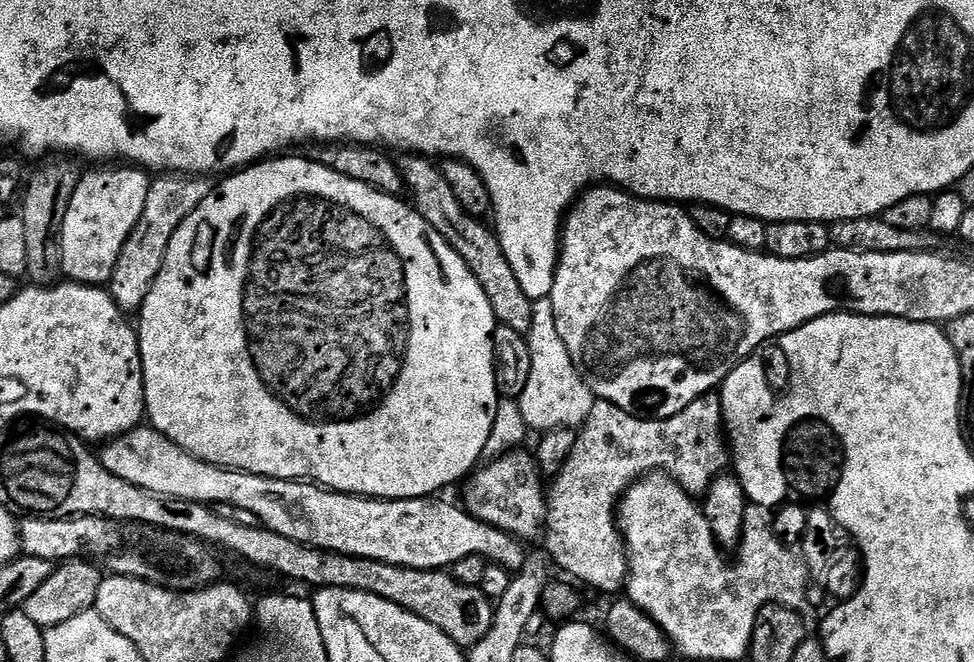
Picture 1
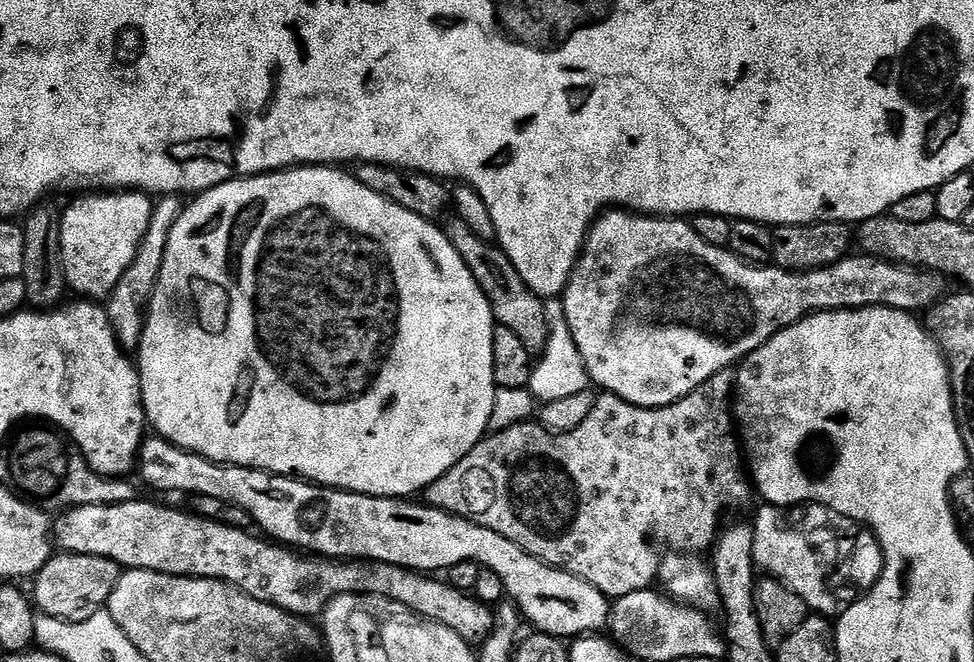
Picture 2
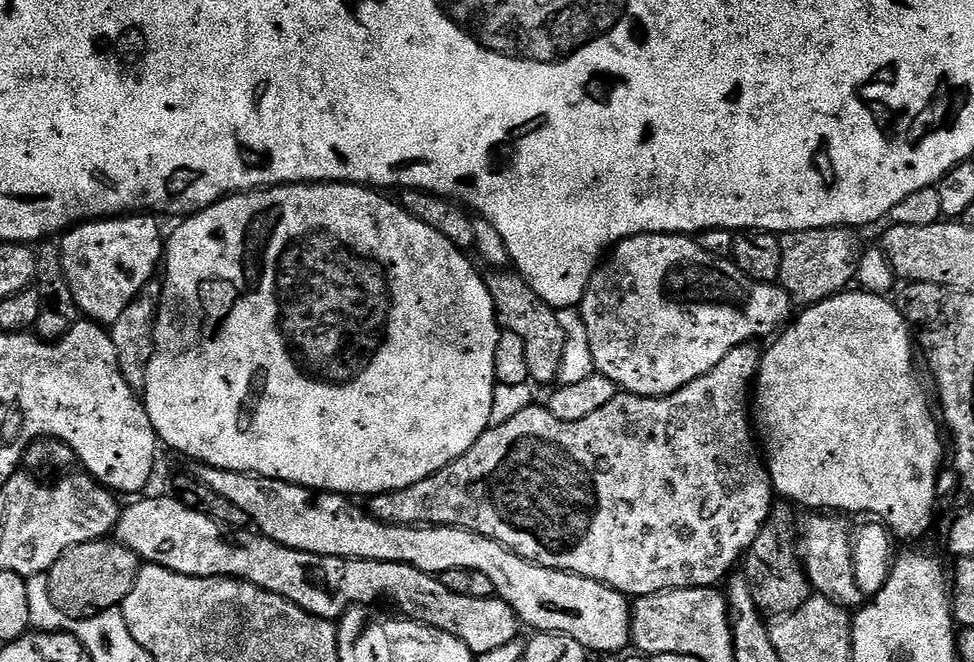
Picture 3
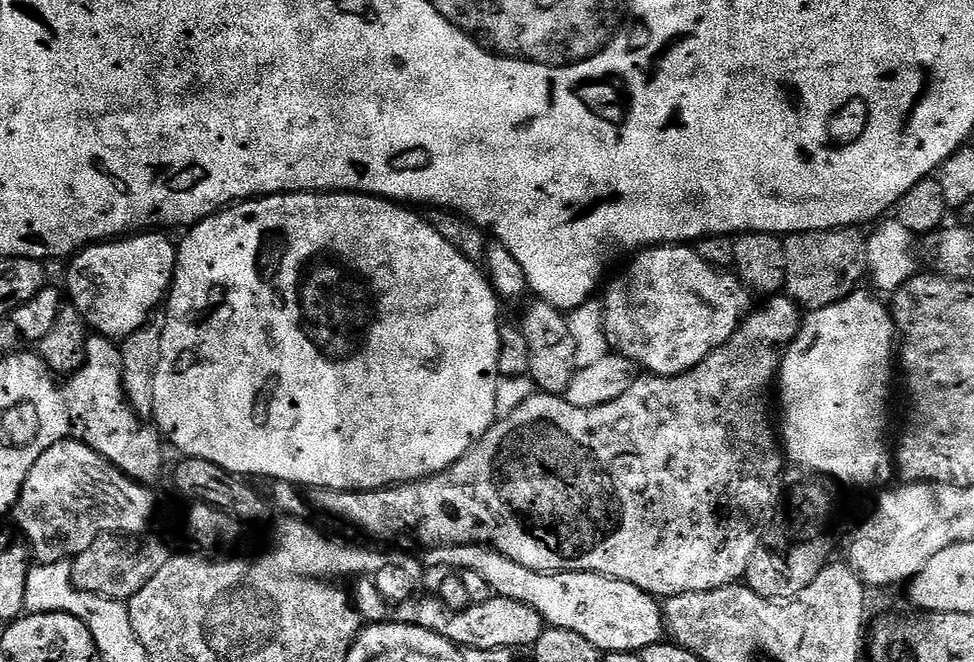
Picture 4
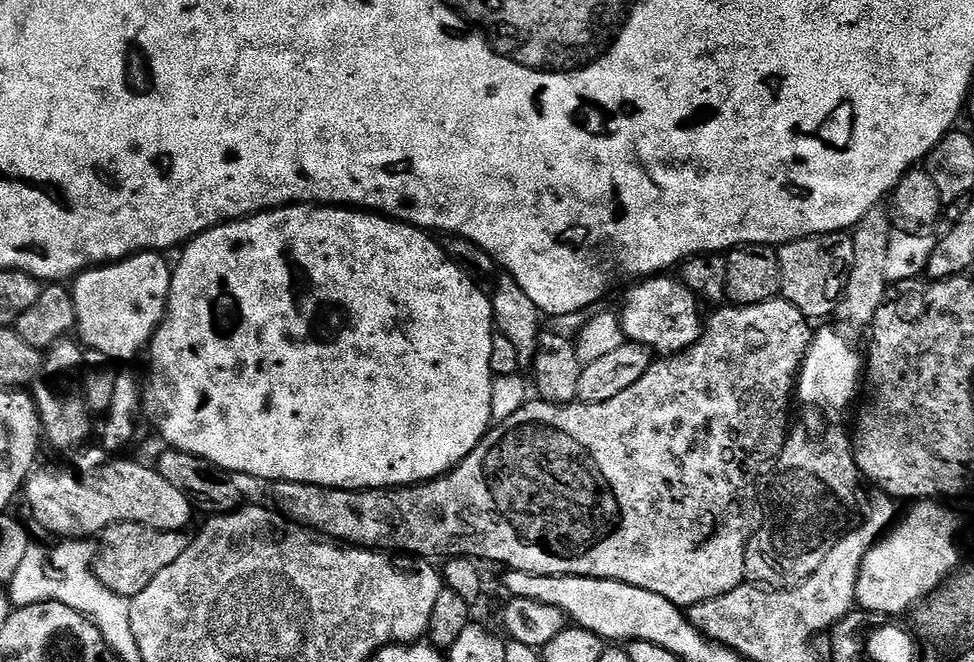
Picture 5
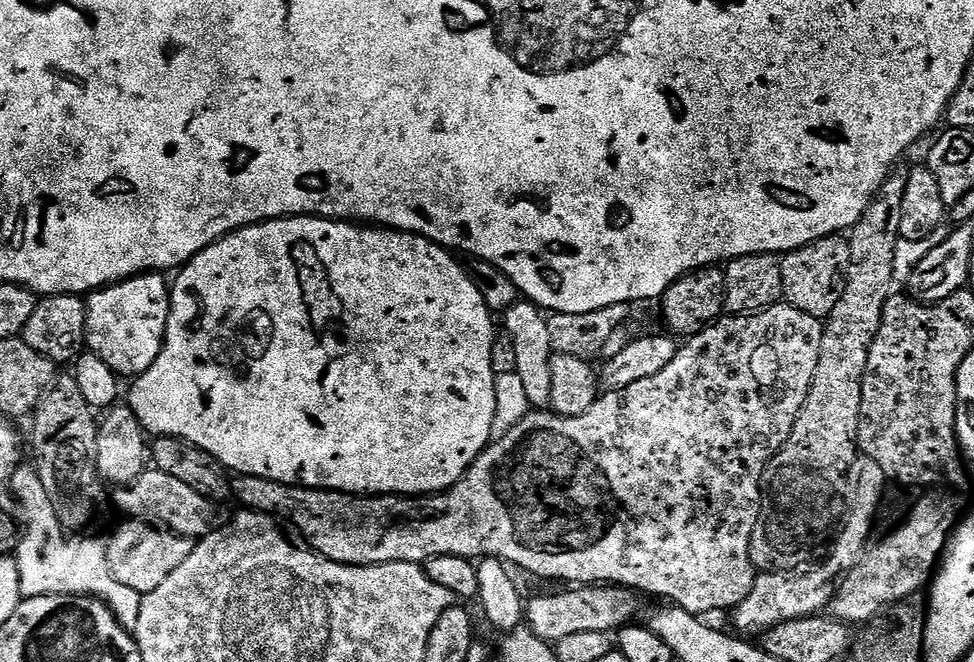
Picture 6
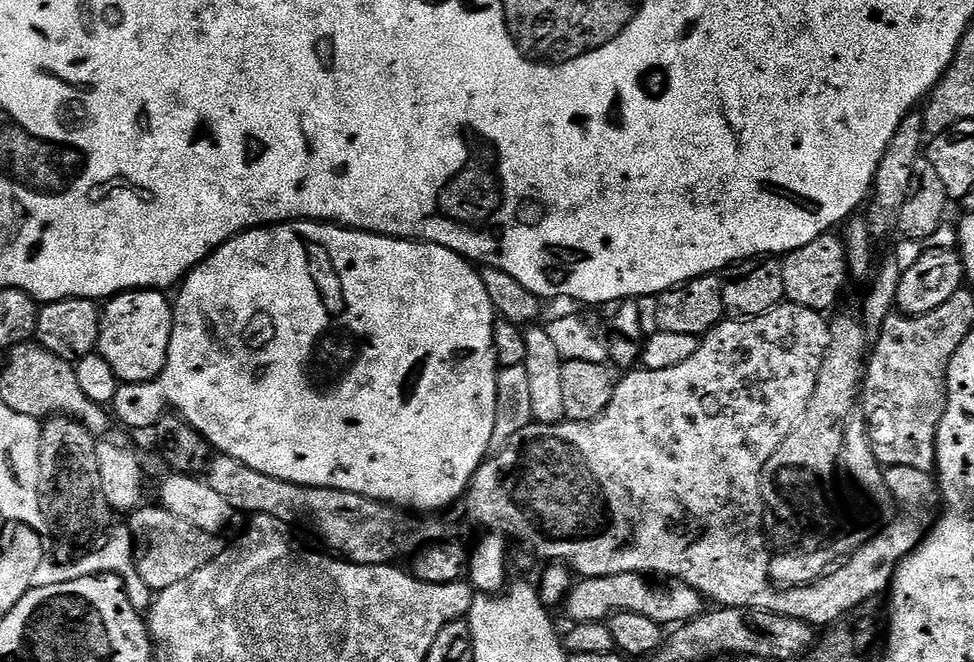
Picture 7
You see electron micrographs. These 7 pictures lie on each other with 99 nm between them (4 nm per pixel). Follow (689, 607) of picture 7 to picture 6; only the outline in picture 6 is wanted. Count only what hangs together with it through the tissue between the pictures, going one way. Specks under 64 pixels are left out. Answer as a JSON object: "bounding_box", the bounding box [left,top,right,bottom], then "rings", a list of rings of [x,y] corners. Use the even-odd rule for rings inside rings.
{"bounding_box":[524,584,641,646],"rings":[[[589,584],[587,586],[564,586],[561,592],[544,592],[541,596],[528,596],[524,609],[526,626],[538,638],[555,646],[559,640],[569,634],[578,634],[589,630],[602,630],[615,633],[637,619],[641,597],[635,588],[624,588],[621,584]]]}

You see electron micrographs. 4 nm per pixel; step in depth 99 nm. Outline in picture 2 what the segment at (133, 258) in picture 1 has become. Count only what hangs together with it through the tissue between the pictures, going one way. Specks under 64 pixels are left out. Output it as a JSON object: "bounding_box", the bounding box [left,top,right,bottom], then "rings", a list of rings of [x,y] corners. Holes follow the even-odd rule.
{"bounding_box":[104,197,182,352],"rings":[[[161,197],[153,205],[150,226],[147,228],[143,244],[139,248],[134,262],[123,275],[122,282],[118,284],[106,302],[104,309],[108,315],[108,321],[111,328],[115,330],[116,338],[124,351],[134,352],[139,349],[141,335],[144,332],[147,307],[156,288],[158,274],[161,273],[166,242],[169,241],[169,232],[181,211],[182,202],[179,197]]]}

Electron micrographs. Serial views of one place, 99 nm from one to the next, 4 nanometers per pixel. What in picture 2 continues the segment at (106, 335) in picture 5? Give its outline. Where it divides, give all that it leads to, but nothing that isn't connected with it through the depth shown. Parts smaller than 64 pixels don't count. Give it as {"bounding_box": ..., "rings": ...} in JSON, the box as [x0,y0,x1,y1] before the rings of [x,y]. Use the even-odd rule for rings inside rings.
{"bounding_box":[60,190,154,302],"rings":[[[139,190],[84,194],[60,218],[64,282],[88,302],[107,301],[135,260],[150,226],[154,200]]]}

